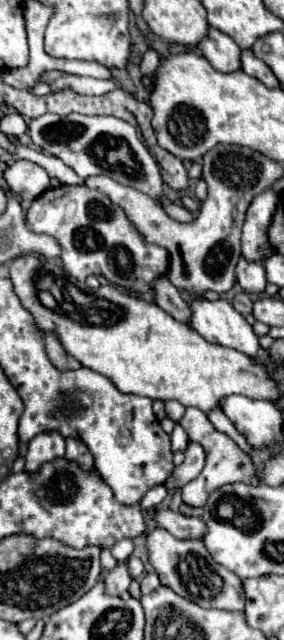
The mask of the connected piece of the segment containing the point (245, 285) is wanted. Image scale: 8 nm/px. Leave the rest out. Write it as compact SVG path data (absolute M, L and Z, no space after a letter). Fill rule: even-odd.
M244 258L236 266L236 276L238 276L238 284L248 294L260 294L260 292L264 292L266 284L268 284L264 266L258 262L246 262Z

